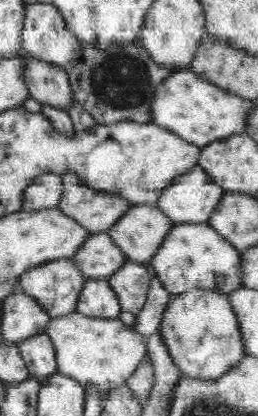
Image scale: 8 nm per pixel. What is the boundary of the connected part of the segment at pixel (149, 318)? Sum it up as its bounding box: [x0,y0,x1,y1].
[132,279,173,340]

